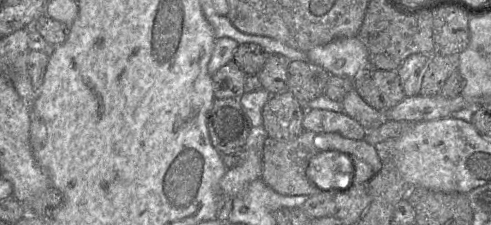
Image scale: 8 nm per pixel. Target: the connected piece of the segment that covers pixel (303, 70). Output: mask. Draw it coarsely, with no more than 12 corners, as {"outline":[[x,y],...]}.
{"outline":[[291,61],[286,90],[302,105],[324,95],[330,73]]}

